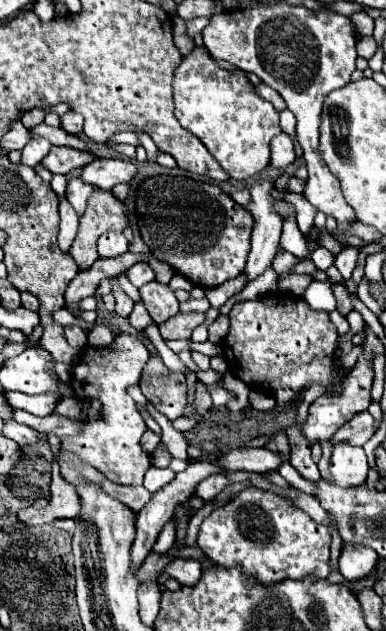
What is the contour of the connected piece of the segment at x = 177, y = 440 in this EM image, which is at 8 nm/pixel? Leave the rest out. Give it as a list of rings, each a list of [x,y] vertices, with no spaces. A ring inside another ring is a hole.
[[[149,403],[147,405],[148,412],[151,412],[151,416],[153,416],[155,422],[161,426],[161,430],[163,430],[163,434],[161,434],[161,444],[163,444],[163,448],[173,456],[173,458],[181,458],[181,460],[189,460],[189,456],[187,456],[187,444],[185,444],[185,436],[179,432],[179,430],[175,430],[173,428],[173,424],[165,418],[165,416],[161,416],[161,412],[157,412],[155,407]]]

